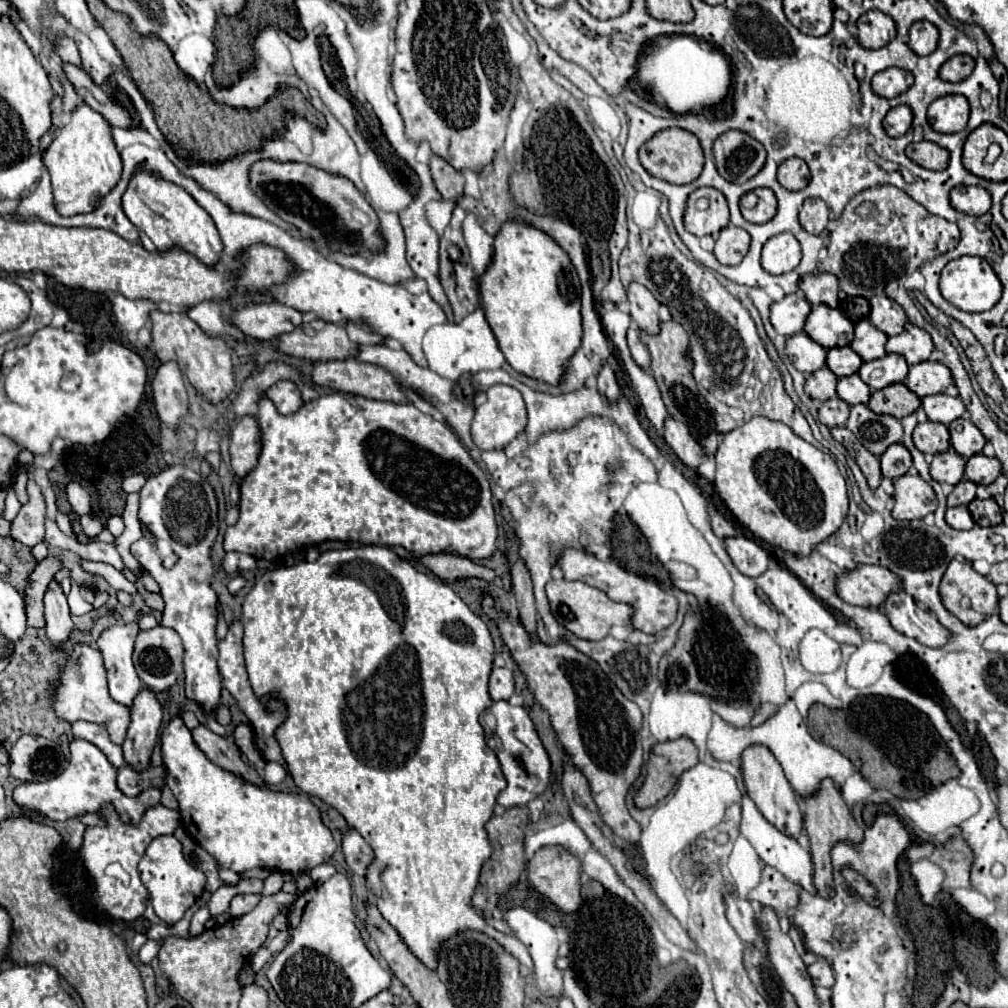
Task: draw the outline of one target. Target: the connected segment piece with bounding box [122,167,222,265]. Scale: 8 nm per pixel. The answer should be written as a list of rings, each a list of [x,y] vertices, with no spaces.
[[[138,167],[122,195],[122,209],[126,217],[150,237],[158,251],[178,245],[196,255],[206,265],[214,265],[220,259],[222,241],[212,217],[194,201],[194,197],[184,187],[162,179],[158,173]]]

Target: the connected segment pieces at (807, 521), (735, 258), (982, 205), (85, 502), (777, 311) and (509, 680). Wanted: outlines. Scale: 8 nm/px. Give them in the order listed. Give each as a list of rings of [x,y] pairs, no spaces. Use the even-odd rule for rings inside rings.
[[[752,417],[722,437],[716,451],[716,491],[736,519],[756,537],[794,555],[810,555],[818,543],[838,531],[848,513],[846,481],[834,459],[798,437],[788,425],[768,417]]]
[[[726,225],[714,247],[714,255],[724,265],[738,265],[750,247],[750,235],[736,225]]]
[[[960,185],[950,191],[950,203],[954,205],[954,209],[958,209],[962,213],[984,215],[992,205],[992,197],[984,187]]]
[[[70,483],[70,485],[66,487],[66,495],[68,495],[68,501],[70,501],[72,509],[74,509],[78,515],[90,513],[90,495],[88,495],[86,489],[82,489],[78,483]]]
[[[792,293],[770,307],[770,321],[778,335],[792,337],[804,331],[806,317],[810,315],[810,311],[812,305],[808,303],[808,299],[804,295]]]
[[[494,667],[490,673],[490,697],[492,701],[510,699],[514,693],[514,673],[508,667]]]

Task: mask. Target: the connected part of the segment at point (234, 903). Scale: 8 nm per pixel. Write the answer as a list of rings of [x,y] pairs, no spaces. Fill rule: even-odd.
[[[246,893],[246,895],[236,895],[232,901],[230,901],[230,915],[232,917],[242,917],[246,915],[248,911],[252,911],[258,901],[262,899],[262,893]]]

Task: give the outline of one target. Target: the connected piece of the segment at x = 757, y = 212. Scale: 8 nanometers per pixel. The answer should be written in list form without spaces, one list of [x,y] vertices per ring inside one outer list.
[[[754,189],[754,193],[760,199],[758,205],[754,209],[744,209],[742,207],[742,215],[750,223],[766,223],[776,215],[776,207],[778,207],[776,195],[770,189]]]

